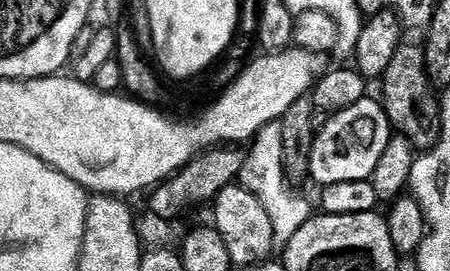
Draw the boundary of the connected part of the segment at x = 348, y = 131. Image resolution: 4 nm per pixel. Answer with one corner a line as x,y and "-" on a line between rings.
365,98
354,102
341,112
331,113
324,125
319,125
312,142
312,155
308,157
308,170
311,179
316,179
320,186
334,183
371,181
374,166
378,166
378,158
382,158
382,150
394,137
394,129
388,124
389,113
376,100

